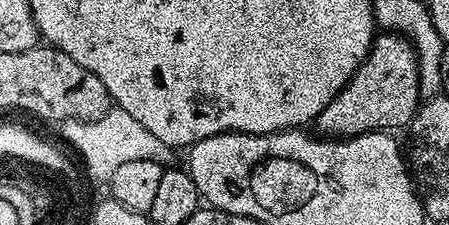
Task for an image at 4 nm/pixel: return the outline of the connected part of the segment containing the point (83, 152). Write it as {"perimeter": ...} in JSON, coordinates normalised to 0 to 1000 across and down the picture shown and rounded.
{"perimeter":[[[245,476],[238,511],[229,511],[209,538],[178,538],[176,529],[149,529],[125,542],[122,573],[136,587],[136,609],[189,711],[185,751],[209,809],[241,809],[247,778],[256,778],[256,742],[274,724],[307,707],[336,707],[363,742],[388,729],[388,667],[363,618],[336,600],[318,547],[307,547],[283,493],[258,476]]]}

